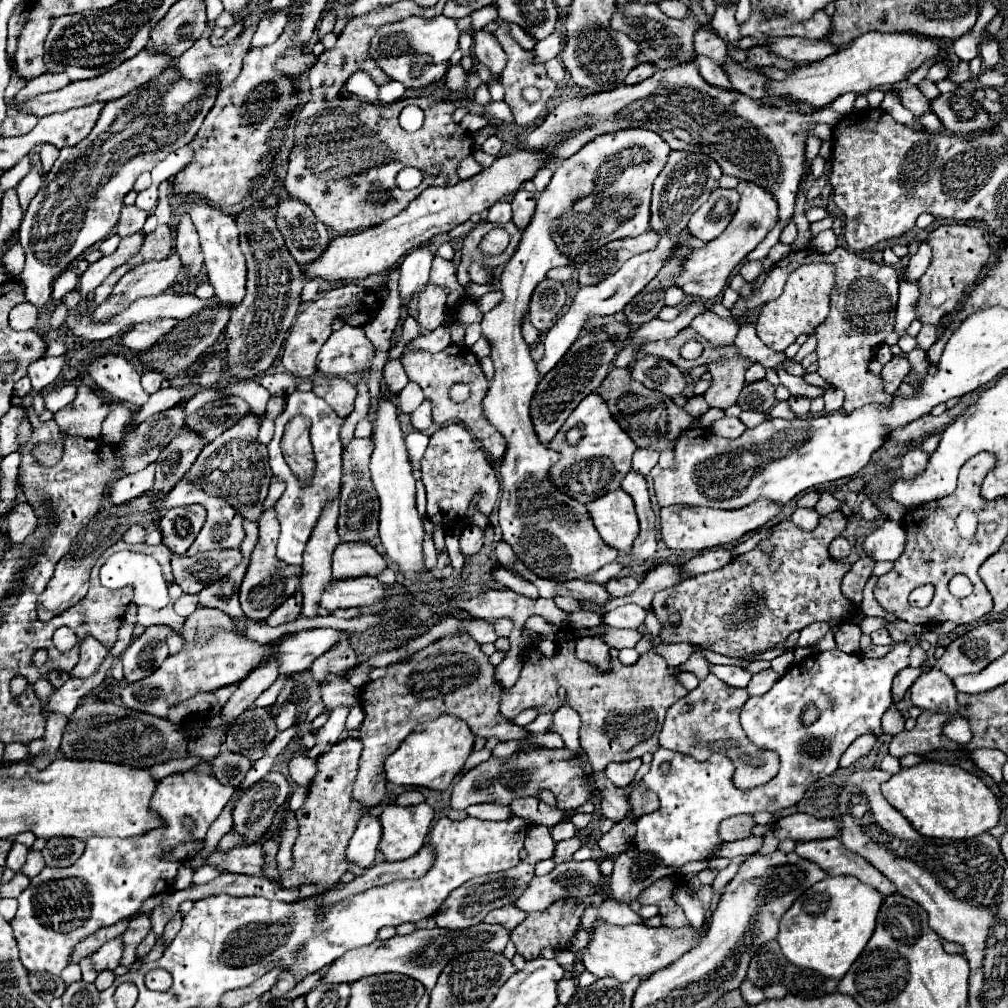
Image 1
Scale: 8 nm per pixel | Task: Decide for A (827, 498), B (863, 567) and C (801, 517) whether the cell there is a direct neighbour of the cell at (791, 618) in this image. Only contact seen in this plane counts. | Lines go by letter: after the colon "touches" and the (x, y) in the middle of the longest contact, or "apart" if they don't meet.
A: touches (829, 513)
B: touches (843, 593)
C: touches (804, 528)

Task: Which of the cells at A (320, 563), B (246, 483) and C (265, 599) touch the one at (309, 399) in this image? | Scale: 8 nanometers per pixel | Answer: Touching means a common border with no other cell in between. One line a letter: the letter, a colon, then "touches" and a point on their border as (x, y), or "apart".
A: touches (313, 528)
B: touches (268, 461)
C: touches (277, 541)

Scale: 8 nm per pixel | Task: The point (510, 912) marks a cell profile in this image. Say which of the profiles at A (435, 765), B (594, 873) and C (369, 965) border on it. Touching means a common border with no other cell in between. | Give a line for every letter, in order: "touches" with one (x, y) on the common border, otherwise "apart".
A: apart
B: touches (519, 908)
C: touches (497, 924)

